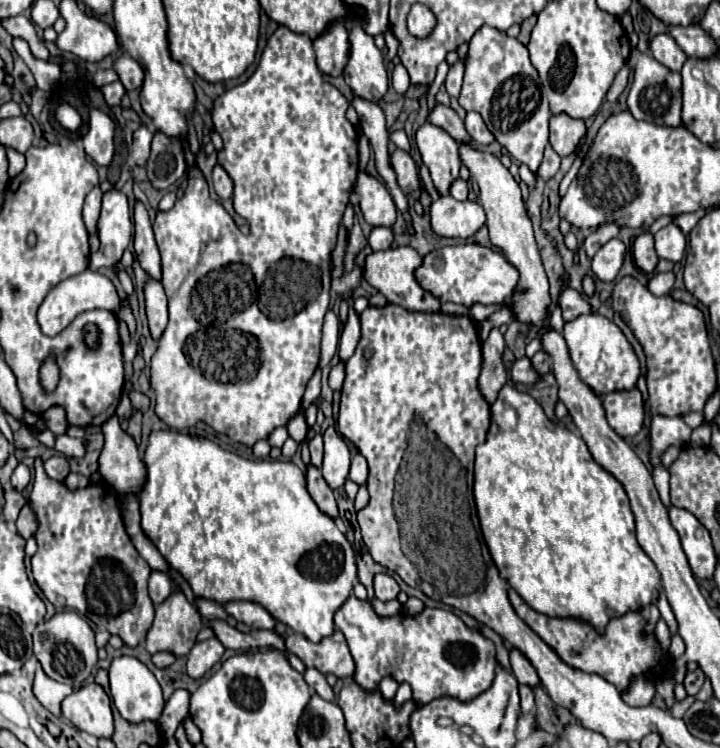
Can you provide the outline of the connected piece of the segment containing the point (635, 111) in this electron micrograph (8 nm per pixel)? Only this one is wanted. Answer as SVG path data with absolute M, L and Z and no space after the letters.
M632 51L628 65L634 67L634 83L628 93L628 109L640 121L650 121L664 127L682 127L682 91L680 91L680 73L668 71L664 65L652 59L648 53Z

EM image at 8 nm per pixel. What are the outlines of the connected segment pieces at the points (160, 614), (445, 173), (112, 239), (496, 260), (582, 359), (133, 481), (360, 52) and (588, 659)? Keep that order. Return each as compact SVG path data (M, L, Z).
M172 593L156 607L156 619L146 635L148 653L168 651L176 657L188 655L202 629L202 617L182 593Z
M424 123L416 131L416 145L420 149L422 163L428 167L438 193L446 195L450 183L458 177L460 169L458 143L444 129L432 123Z
M110 189L102 199L102 215L98 221L100 249L90 257L90 269L98 271L100 267L112 267L118 263L132 239L132 229L134 223L126 195L122 191Z
M476 243L430 251L428 255L424 255L422 265L414 271L414 277L422 289L436 295L436 299L440 299L442 303L450 301L466 307L472 307L476 303L482 305L502 303L518 283L518 271L506 261L502 253Z
M598 313L580 315L574 321L566 321L564 325L564 339L570 351L570 359L580 375L580 379L592 387L598 395L606 395L610 391L632 389L640 377L638 359L626 341L624 333L606 317Z
M116 415L102 425L102 433L106 441L98 459L98 471L118 493L138 493L146 469L134 439L122 431Z
M360 25L350 31L350 55L342 75L354 95L368 101L380 101L388 89L388 73L382 53Z
M508 589L508 597L510 597L510 603L512 603L514 611L518 613L518 617L544 643L548 643L560 655L562 661L566 661L568 665L572 665L584 673L596 673L596 675L604 677L618 691L624 691L628 687L630 677L634 677L638 673L652 675L650 669L658 663L658 647L656 647L654 635L648 635L648 637L642 635L642 627L646 623L642 613L628 613L618 619L612 619L606 625L606 633L598 635L594 631L594 627L590 627L588 623L582 623L578 619L558 619L558 617L548 617L548 615L534 611L530 605L526 605L522 601L522 597L514 589Z

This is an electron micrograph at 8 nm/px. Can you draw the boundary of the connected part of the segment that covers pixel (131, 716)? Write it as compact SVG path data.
M124 655L124 657L118 657L112 661L112 665L110 665L110 695L112 695L112 701L114 701L116 709L120 711L120 715L132 723L140 723L146 719L158 721L158 717L164 709L162 689L160 689L156 677L136 657Z

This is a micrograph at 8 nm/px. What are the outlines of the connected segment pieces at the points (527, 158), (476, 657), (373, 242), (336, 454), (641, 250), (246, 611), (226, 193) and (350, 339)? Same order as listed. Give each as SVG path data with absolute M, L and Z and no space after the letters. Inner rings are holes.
M484 25L474 33L464 65L460 105L466 111L480 113L496 141L508 149L516 161L528 165L530 171L536 173L548 145L548 119L552 113L548 109L548 99L544 99L540 91L540 77L530 63L528 49L518 39Z
M350 595L334 615L334 625L344 633L350 653L356 663L354 681L376 691L382 677L392 675L398 683L410 683L414 701L418 705L430 703L444 695L468 701L484 693L496 673L494 643L480 631L470 631L460 617L446 609L426 607L420 615L396 615L378 617L368 601L360 601Z
M372 227L368 243L374 251L378 251L378 249L388 249L392 245L392 239L394 239L394 233L390 227Z
M336 427L324 431L324 465L322 475L330 489L338 489L348 479L350 469L350 449Z
M642 233L634 239L634 245L632 245L632 255L634 255L634 263L646 271L646 273L652 273L654 265L658 263L658 255L654 251L654 239L650 233Z
M232 601L232 603L226 603L224 609L236 621L242 621L242 623L250 625L252 629L274 629L274 625L276 625L274 617L264 607L260 607L258 603Z
M216 165L214 171L212 171L212 181L214 181L214 191L218 193L218 197L222 201L226 199L232 199L234 195L234 183L230 179L230 175L224 171L222 165Z
M350 305L348 321L346 321L344 331L340 335L340 359L342 361L348 361L350 359L350 355L354 353L354 349L358 345L358 341L360 341L360 331L358 331L358 321L356 321L356 311Z

